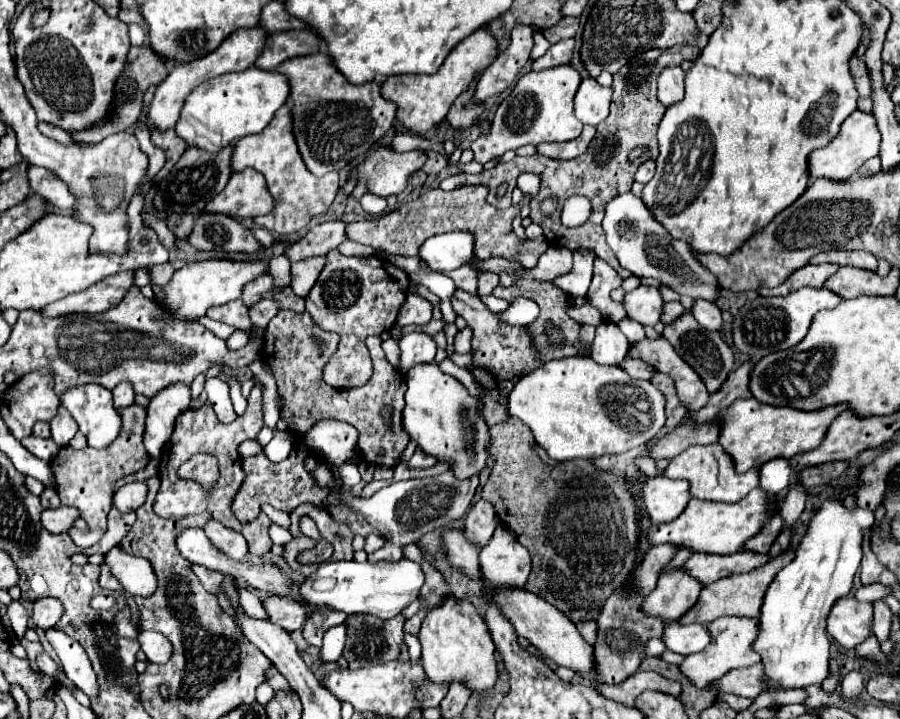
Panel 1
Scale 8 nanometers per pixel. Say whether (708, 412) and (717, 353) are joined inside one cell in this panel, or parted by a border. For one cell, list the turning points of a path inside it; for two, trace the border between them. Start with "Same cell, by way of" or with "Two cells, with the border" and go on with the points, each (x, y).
Two cells, with the border (710, 394), (717, 393), (720, 390), (720, 387), (722, 387), (722, 385), (726, 382), (726, 379), (729, 377), (729, 374), (733, 372), (737, 365)

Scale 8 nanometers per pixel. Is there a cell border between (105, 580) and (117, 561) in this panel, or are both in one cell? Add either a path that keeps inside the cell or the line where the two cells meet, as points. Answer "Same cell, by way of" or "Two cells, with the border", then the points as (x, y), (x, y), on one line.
Two cells, with the border (104, 564), (108, 565), (111, 574), (118, 580), (118, 583), (122, 586), (122, 590)

